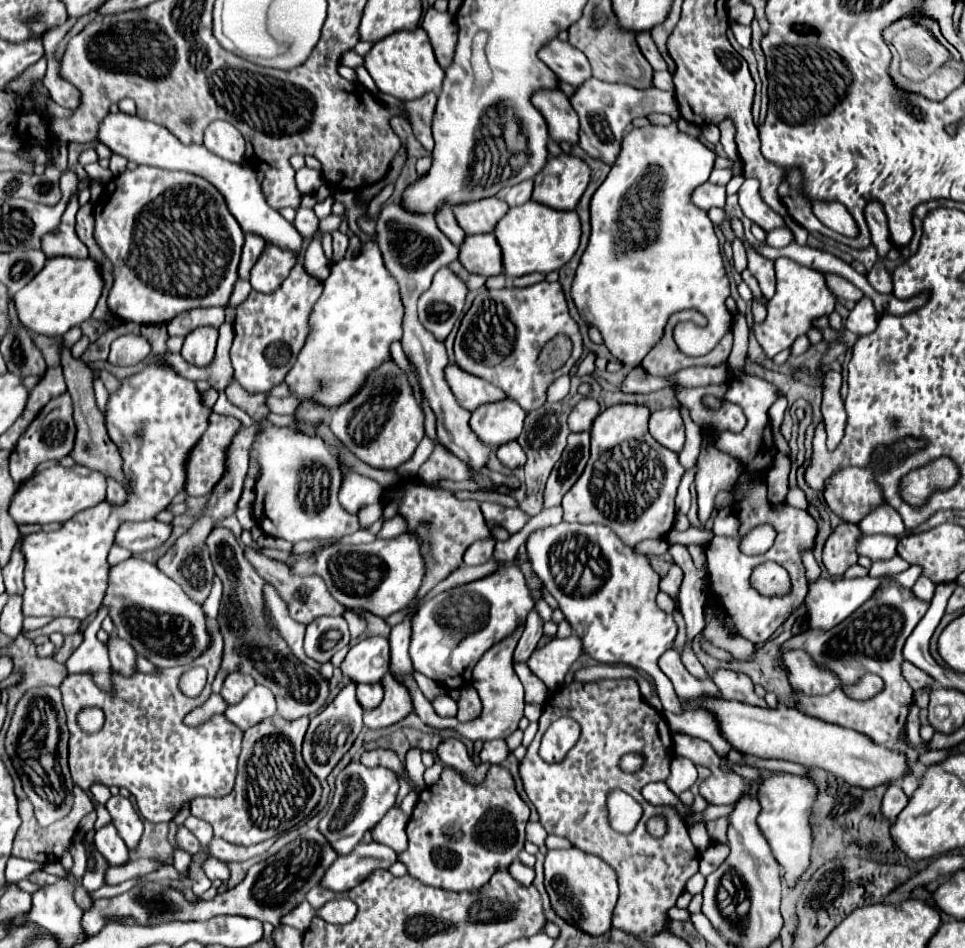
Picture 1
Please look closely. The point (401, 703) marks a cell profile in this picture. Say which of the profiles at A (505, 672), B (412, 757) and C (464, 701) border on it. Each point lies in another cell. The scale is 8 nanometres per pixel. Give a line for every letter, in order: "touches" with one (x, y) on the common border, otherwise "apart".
A: touches (409, 692)
B: apart
C: apart

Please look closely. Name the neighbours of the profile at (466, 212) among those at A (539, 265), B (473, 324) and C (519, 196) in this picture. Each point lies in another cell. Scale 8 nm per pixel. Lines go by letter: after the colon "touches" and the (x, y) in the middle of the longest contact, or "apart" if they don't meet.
A: touches (499, 220)
B: apart
C: touches (503, 201)

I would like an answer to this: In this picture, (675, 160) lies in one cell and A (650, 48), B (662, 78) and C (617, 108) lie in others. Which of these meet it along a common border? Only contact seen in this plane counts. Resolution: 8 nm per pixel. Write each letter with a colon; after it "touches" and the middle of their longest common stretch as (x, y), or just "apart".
A: apart
B: apart
C: touches (620, 149)

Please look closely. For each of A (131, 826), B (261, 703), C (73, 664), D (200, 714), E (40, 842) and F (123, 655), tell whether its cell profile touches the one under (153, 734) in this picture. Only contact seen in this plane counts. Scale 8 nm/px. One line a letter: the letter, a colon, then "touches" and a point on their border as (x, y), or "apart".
A: touches (138, 813)
B: touches (232, 722)
C: touches (93, 681)
D: touches (193, 709)
E: touches (80, 787)
F: touches (122, 675)

